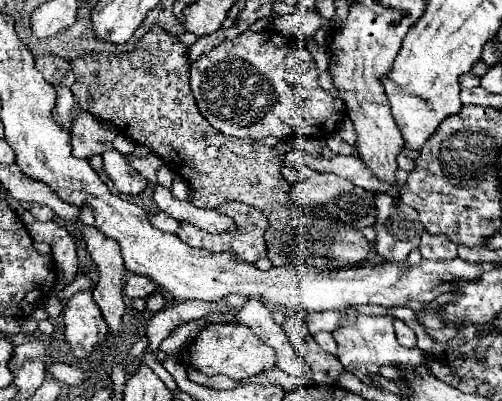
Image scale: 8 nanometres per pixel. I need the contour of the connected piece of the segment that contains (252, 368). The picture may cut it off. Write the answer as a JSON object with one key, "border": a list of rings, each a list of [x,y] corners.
{"border":[[[224,322],[224,324],[204,326],[200,334],[180,350],[178,360],[208,376],[226,374],[234,380],[242,380],[274,367],[276,354],[248,326],[240,322]]]}

